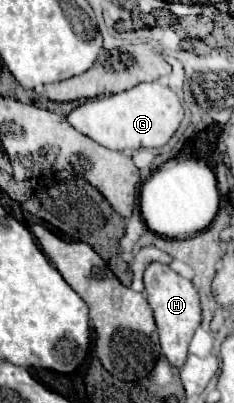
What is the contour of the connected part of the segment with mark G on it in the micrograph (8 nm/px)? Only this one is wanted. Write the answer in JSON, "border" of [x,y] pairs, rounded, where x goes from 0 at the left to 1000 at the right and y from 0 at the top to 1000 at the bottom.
{"border":[[[603,203],[534,228],[380,243],[286,288],[295,308],[415,357],[474,372],[679,367],[748,333],[782,298],[782,263],[756,233],[679,203]]]}

